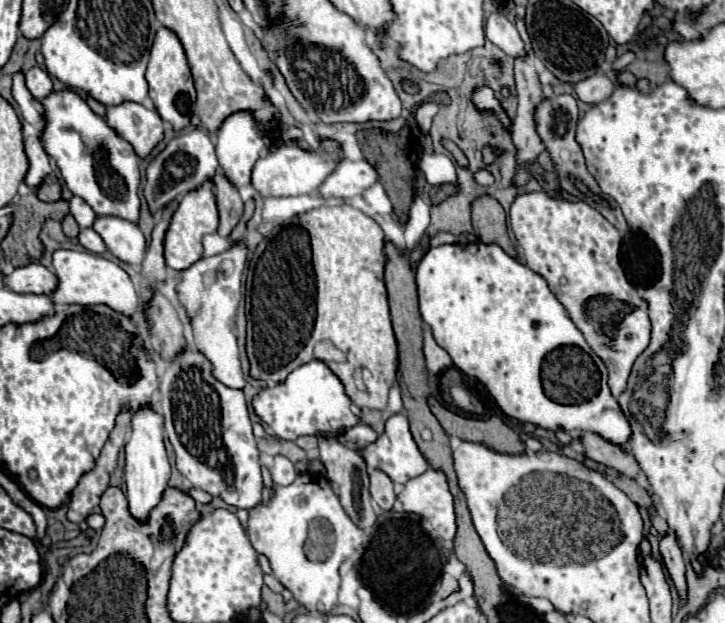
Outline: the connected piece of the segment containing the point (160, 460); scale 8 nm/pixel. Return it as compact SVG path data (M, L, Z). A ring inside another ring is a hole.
M152 408L138 410L138 414L132 416L132 436L126 444L126 486L128 486L126 498L134 520L138 520L140 524L148 520L150 512L162 500L162 494L168 488L168 480L170 480L170 462L162 442L162 418Z

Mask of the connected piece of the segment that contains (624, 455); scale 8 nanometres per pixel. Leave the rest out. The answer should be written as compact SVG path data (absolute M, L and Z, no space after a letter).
M582 432L580 434L580 442L584 448L584 454L588 458L592 458L598 464L604 464L608 468L618 470L620 474L626 474L630 478L640 476L640 466L634 460L634 456L626 450L622 450L620 446L614 446L610 442L606 442L604 438L600 438L594 432Z

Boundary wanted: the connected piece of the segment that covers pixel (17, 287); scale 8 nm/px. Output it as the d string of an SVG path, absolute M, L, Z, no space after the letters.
M30 262L26 266L14 268L12 274L2 276L2 282L14 292L48 294L54 290L54 272L44 268L40 262Z

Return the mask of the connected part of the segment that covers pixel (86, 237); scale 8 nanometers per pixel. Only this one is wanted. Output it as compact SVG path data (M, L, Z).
M80 228L78 242L80 242L88 252L94 252L94 254L102 254L102 252L106 250L102 238L100 238L92 228Z

